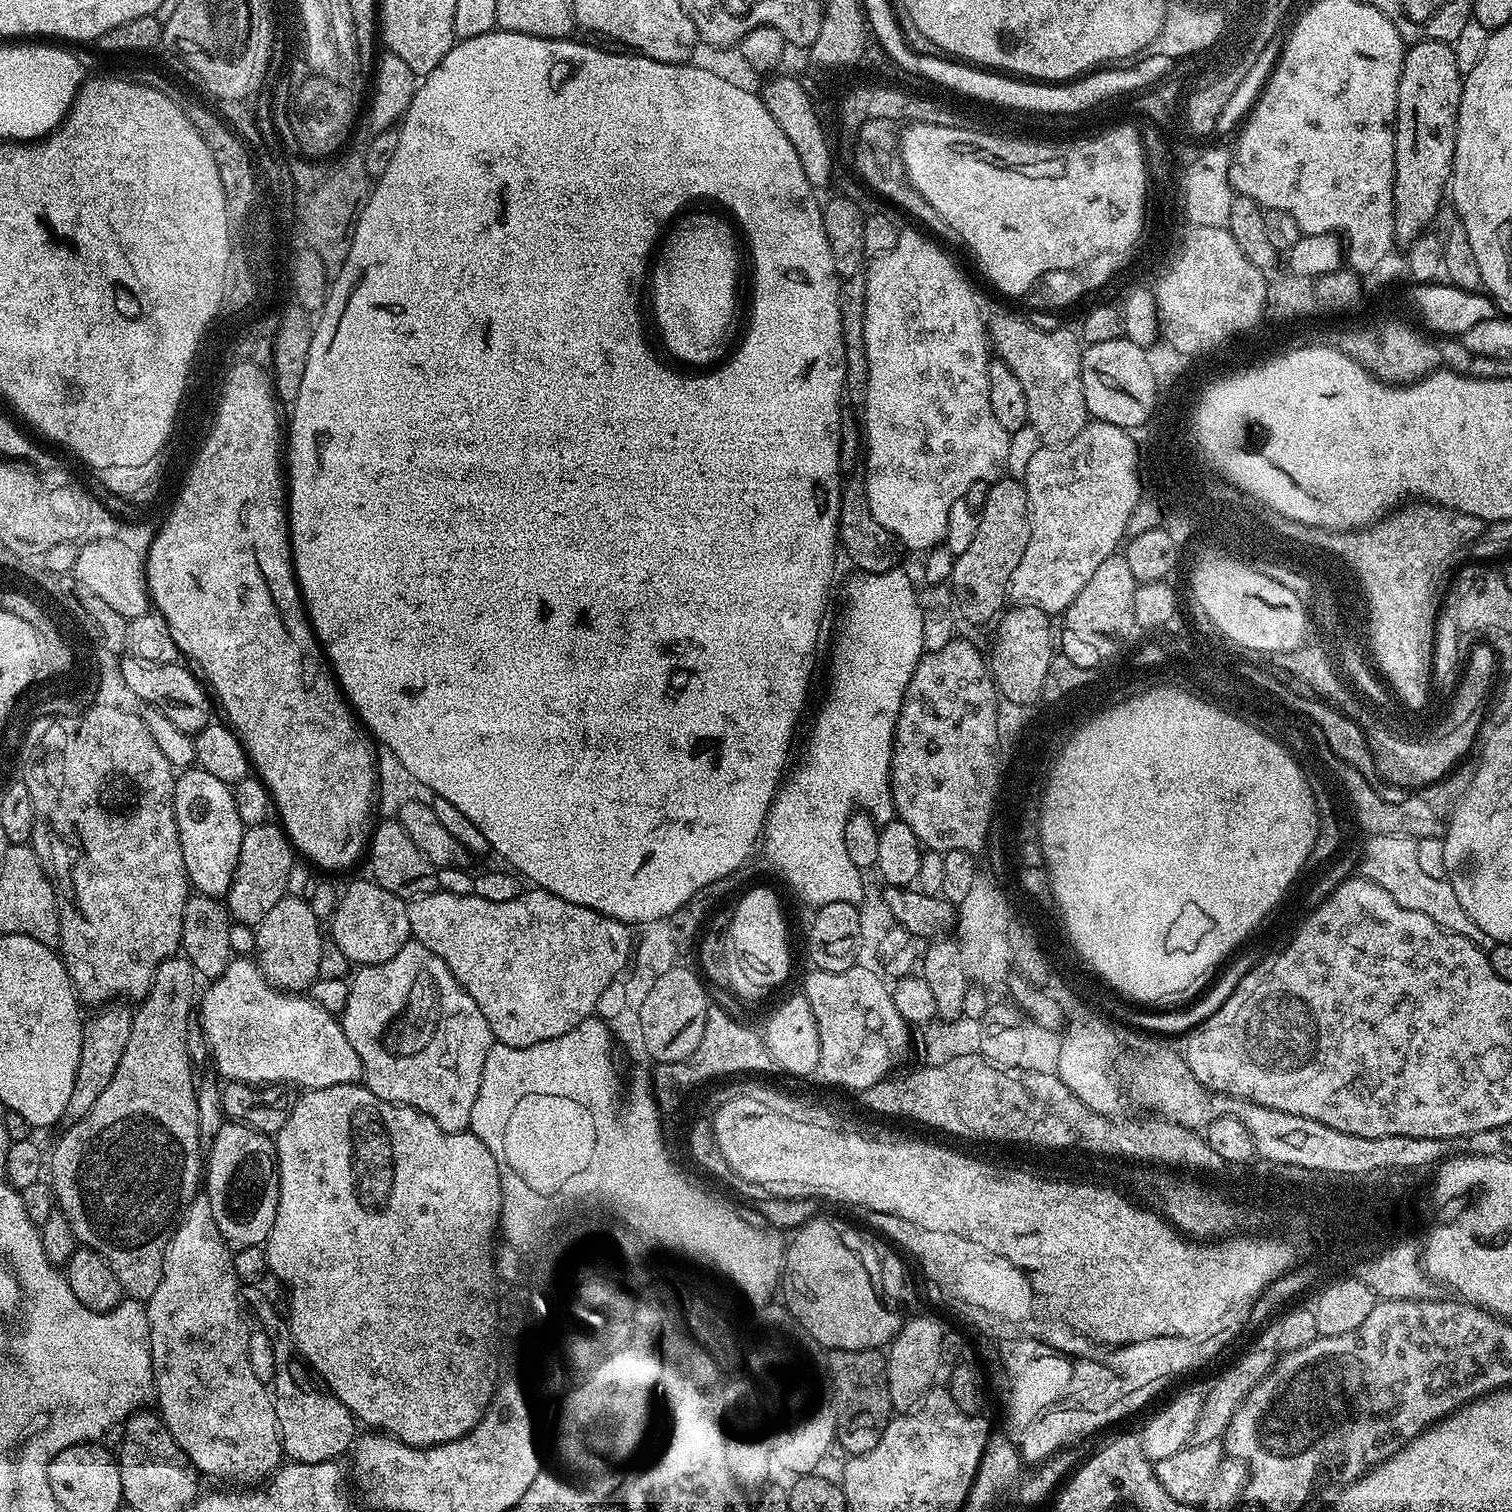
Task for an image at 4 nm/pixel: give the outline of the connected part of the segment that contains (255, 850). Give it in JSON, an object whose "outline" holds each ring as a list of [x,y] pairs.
{"outline":[[[269,822],[245,828],[242,850],[238,850],[238,866],[226,897],[227,912],[231,919],[238,924],[260,924],[262,918],[266,918],[266,914],[270,914],[270,910],[274,910],[274,906],[278,906],[278,902],[286,895],[287,878],[293,863],[292,842],[279,823]]]}

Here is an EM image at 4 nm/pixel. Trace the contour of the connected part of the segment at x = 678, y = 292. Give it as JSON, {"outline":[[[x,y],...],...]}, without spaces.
{"outline":[[[708,216],[688,220],[672,236],[672,244],[659,249],[650,272],[652,312],[665,346],[682,363],[712,366],[725,359],[736,328],[736,268],[728,228]]]}

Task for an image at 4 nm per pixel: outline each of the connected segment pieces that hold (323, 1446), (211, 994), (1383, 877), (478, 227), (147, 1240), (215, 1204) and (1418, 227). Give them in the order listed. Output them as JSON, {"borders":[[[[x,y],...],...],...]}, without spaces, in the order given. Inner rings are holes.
{"borders":[[[[256,1286],[245,1287],[242,1292],[242,1304],[247,1311],[249,1308],[262,1323],[272,1324],[268,1328],[269,1334],[272,1335],[272,1384],[270,1380],[270,1392],[276,1405],[276,1425],[280,1427],[280,1446],[283,1455],[289,1461],[298,1464],[317,1464],[327,1460],[336,1460],[344,1451],[345,1455],[353,1447],[358,1436],[358,1431],[356,1432],[358,1422],[348,1408],[342,1406],[335,1394],[328,1391],[327,1387],[313,1375],[307,1363],[297,1352],[287,1323],[281,1322],[281,1313],[280,1316],[276,1313],[276,1308],[268,1301],[267,1294],[259,1292],[258,1289],[259,1287]]],[[[232,958],[225,972],[207,986],[209,988],[205,990],[204,997],[202,992],[198,1000],[198,1020],[200,1016],[200,1028],[212,1051],[215,1071],[225,1081],[237,1080],[253,1086],[297,1084],[300,1090],[311,1090],[355,1084],[363,1077],[362,1062],[358,1054],[354,1054],[354,1046],[350,1046],[339,1019],[307,995],[272,987],[260,973],[260,965],[255,959]]],[[[1397,833],[1368,836],[1362,844],[1362,855],[1359,860],[1359,871],[1365,880],[1374,882],[1398,902],[1398,906],[1406,906],[1406,910],[1418,910],[1418,914],[1426,914],[1426,918],[1434,918],[1440,928],[1466,938],[1478,950],[1487,953],[1497,944],[1486,930],[1481,930],[1474,923],[1474,918],[1466,914],[1462,902],[1458,902],[1458,894],[1454,894],[1454,886],[1450,886],[1447,878],[1439,880],[1430,878],[1418,867],[1416,840]]],[[[493,30],[493,31],[490,31],[490,32],[487,32],[487,33],[486,33],[486,34],[482,34],[482,35],[481,35],[481,36],[479,36],[479,37],[478,37],[478,38],[470,38],[470,39],[469,39],[469,40],[462,40],[462,41],[459,41],[459,42],[457,42],[457,43],[455,43],[455,44],[453,44],[453,46],[452,46],[452,48],[451,48],[451,50],[450,50],[450,51],[448,51],[448,53],[447,53],[447,54],[446,54],[446,58],[442,58],[442,62],[441,62],[441,63],[440,63],[440,64],[439,64],[439,66],[438,66],[438,67],[436,67],[436,69],[435,69],[435,70],[434,70],[434,71],[433,71],[433,72],[430,72],[430,73],[428,73],[428,75],[427,75],[427,76],[425,76],[425,77],[423,77],[423,79],[421,79],[421,80],[420,80],[420,81],[419,81],[419,84],[418,84],[418,87],[417,87],[417,89],[416,89],[416,93],[415,93],[415,94],[414,94],[414,98],[413,98],[413,99],[412,99],[412,101],[411,101],[411,102],[410,102],[410,106],[409,106],[409,107],[408,107],[408,112],[407,112],[407,113],[406,113],[406,114],[405,114],[405,116],[404,116],[404,118],[403,118],[403,120],[401,120],[401,121],[400,121],[400,123],[399,123],[399,125],[398,125],[398,127],[399,127],[399,130],[400,130],[400,137],[399,137],[399,138],[398,138],[398,150],[394,150],[394,154],[393,154],[393,155],[392,155],[392,157],[391,157],[391,158],[390,158],[390,166],[386,166],[386,170],[385,170],[385,171],[384,171],[384,173],[383,173],[383,174],[382,174],[382,175],[380,175],[380,177],[379,177],[379,178],[378,178],[378,179],[377,179],[377,180],[376,180],[376,181],[375,181],[375,183],[373,183],[373,184],[372,184],[372,185],[371,185],[371,188],[370,188],[370,191],[369,191],[369,194],[368,194],[368,200],[367,200],[367,202],[365,202],[365,204],[364,204],[364,208],[363,208],[363,210],[361,210],[361,212],[360,212],[360,217],[359,217],[359,218],[358,218],[358,222],[357,222],[357,223],[356,223],[356,229],[355,229],[355,230],[354,230],[354,238],[353,238],[353,239],[352,239],[352,245],[351,245],[351,246],[350,246],[350,254],[349,254],[349,255],[348,255],[348,257],[347,257],[347,258],[346,258],[346,262],[345,262],[345,263],[344,263],[344,265],[343,265],[343,266],[342,266],[342,270],[341,270],[341,271],[340,271],[340,272],[338,272],[338,273],[335,273],[335,276],[334,276],[334,279],[333,279],[333,280],[332,280],[332,281],[331,281],[331,284],[330,284],[330,291],[329,291],[329,293],[328,293],[328,297],[327,297],[327,298],[326,298],[326,302],[325,302],[325,303],[324,303],[324,306],[323,306],[323,308],[321,308],[321,309],[320,309],[320,311],[319,311],[319,313],[318,313],[318,319],[317,319],[317,320],[316,320],[316,321],[315,321],[315,324],[314,324],[314,327],[313,327],[313,329],[312,329],[312,341],[311,341],[311,342],[310,342],[310,358],[306,358],[306,374],[302,374],[302,390],[298,390],[298,398],[297,398],[297,399],[296,399],[296,401],[295,401],[295,402],[294,402],[294,403],[293,403],[293,404],[292,404],[292,405],[291,405],[291,408],[292,408],[292,429],[290,429],[290,430],[289,430],[289,432],[288,432],[288,429],[287,429],[287,432],[286,432],[286,488],[287,488],[287,492],[286,492],[286,507],[287,507],[287,510],[288,510],[288,522],[289,522],[289,525],[290,525],[290,539],[291,539],[291,541],[292,541],[292,562],[293,562],[293,565],[294,565],[294,567],[295,567],[295,569],[296,569],[296,582],[297,582],[297,584],[299,584],[299,585],[300,585],[300,594],[301,594],[301,597],[302,597],[302,599],[303,599],[303,601],[304,601],[304,606],[305,606],[305,609],[306,609],[306,611],[307,611],[307,614],[308,614],[308,619],[309,619],[309,620],[311,620],[311,621],[312,621],[312,630],[313,630],[313,632],[315,632],[315,634],[316,634],[316,639],[317,639],[317,640],[319,640],[319,642],[320,642],[320,646],[321,646],[321,648],[323,648],[323,650],[324,650],[324,654],[325,654],[325,656],[327,656],[327,657],[328,657],[328,662],[329,662],[329,664],[331,664],[331,666],[332,666],[332,670],[333,670],[333,673],[334,673],[334,675],[335,675],[335,677],[336,677],[336,683],[337,683],[337,684],[339,684],[339,685],[340,685],[340,690],[341,690],[341,692],[343,692],[343,693],[344,693],[344,695],[345,695],[345,697],[346,697],[346,699],[347,699],[347,701],[348,701],[348,703],[349,703],[349,704],[351,704],[351,705],[352,705],[352,707],[353,707],[353,709],[354,709],[354,711],[355,711],[355,713],[356,713],[356,715],[357,715],[357,717],[358,717],[358,719],[359,719],[359,721],[360,721],[360,723],[361,723],[361,725],[363,725],[363,727],[364,727],[364,728],[365,728],[365,729],[367,729],[367,731],[368,731],[368,732],[369,732],[369,733],[371,733],[371,735],[372,735],[372,736],[373,736],[373,737],[375,737],[375,739],[376,739],[376,736],[377,736],[377,738],[378,738],[378,739],[380,739],[380,740],[378,740],[378,741],[379,741],[379,743],[380,743],[380,744],[381,744],[381,745],[384,745],[384,746],[386,746],[386,747],[388,747],[388,748],[389,748],[389,750],[391,750],[391,751],[393,751],[393,752],[394,752],[394,754],[396,754],[396,755],[397,755],[397,756],[398,756],[398,761],[399,761],[399,762],[402,762],[402,764],[403,764],[403,765],[404,765],[404,766],[406,766],[406,768],[407,768],[407,770],[410,770],[410,772],[411,772],[411,773],[412,773],[412,774],[414,774],[414,776],[415,776],[415,778],[416,778],[416,779],[417,779],[417,780],[418,780],[418,782],[420,782],[420,783],[421,783],[421,784],[422,784],[422,786],[423,786],[423,787],[424,787],[424,789],[425,789],[425,790],[427,790],[427,791],[428,791],[428,792],[429,792],[429,793],[431,793],[431,795],[432,795],[432,796],[433,796],[433,797],[438,797],[438,796],[441,796],[441,797],[442,797],[442,798],[446,798],[446,802],[450,802],[450,803],[452,803],[452,804],[453,804],[453,806],[458,806],[458,810],[462,810],[462,814],[466,814],[466,818],[470,818],[470,822],[474,822],[474,823],[475,823],[475,824],[476,824],[476,825],[477,825],[477,826],[478,826],[478,830],[482,830],[482,834],[483,834],[483,836],[484,836],[484,837],[486,837],[486,842],[487,842],[487,843],[488,843],[488,846],[489,846],[489,849],[491,849],[491,851],[492,851],[492,852],[493,852],[493,853],[494,853],[494,852],[495,852],[495,851],[496,851],[496,852],[497,852],[497,854],[498,854],[498,855],[500,855],[500,856],[501,856],[501,858],[502,858],[502,859],[504,859],[504,860],[505,860],[505,862],[506,862],[506,863],[508,863],[508,864],[505,864],[505,865],[507,865],[507,867],[508,867],[508,868],[509,868],[509,869],[511,869],[511,871],[513,871],[513,872],[515,872],[515,873],[517,873],[517,874],[519,874],[519,875],[520,875],[520,876],[521,876],[521,877],[523,877],[523,879],[524,879],[524,880],[525,880],[525,881],[527,881],[527,883],[528,883],[528,880],[529,880],[529,882],[530,882],[530,883],[529,883],[529,885],[532,885],[532,886],[535,886],[535,887],[538,887],[538,888],[542,888],[542,889],[544,889],[544,891],[546,891],[546,892],[553,892],[553,893],[554,893],[554,895],[555,895],[555,896],[557,896],[557,897],[558,897],[558,898],[562,898],[562,899],[563,899],[563,900],[565,900],[565,901],[566,901],[566,902],[574,902],[574,903],[575,903],[575,904],[577,904],[577,905],[578,905],[578,906],[586,906],[586,907],[587,907],[587,908],[589,908],[589,909],[590,909],[590,910],[594,910],[594,911],[595,911],[595,912],[600,912],[600,913],[602,913],[602,914],[603,914],[603,915],[604,915],[604,916],[609,916],[609,917],[610,917],[610,918],[614,918],[614,919],[615,919],[615,920],[620,920],[620,921],[621,921],[621,922],[623,922],[623,924],[627,924],[627,925],[629,925],[629,926],[637,926],[637,925],[636,925],[636,924],[640,924],[640,926],[647,926],[647,925],[649,925],[649,924],[651,924],[651,922],[652,922],[652,921],[653,921],[653,920],[660,920],[660,919],[666,919],[666,918],[668,918],[668,917],[670,917],[670,916],[672,916],[672,915],[673,915],[673,914],[674,914],[674,912],[675,912],[675,911],[676,911],[676,910],[678,910],[678,908],[679,908],[679,907],[680,907],[680,906],[682,906],[682,904],[683,904],[683,903],[685,903],[685,902],[687,902],[687,900],[688,900],[688,899],[691,899],[691,898],[693,898],[693,896],[694,896],[694,895],[696,895],[696,894],[698,894],[698,892],[699,892],[699,891],[701,891],[701,890],[703,890],[703,889],[704,889],[704,888],[705,888],[705,887],[706,887],[706,886],[710,886],[710,884],[711,884],[711,883],[712,883],[712,882],[716,882],[716,881],[717,881],[717,880],[718,880],[718,879],[722,879],[722,878],[726,878],[726,877],[727,877],[727,876],[728,876],[728,875],[730,875],[730,874],[732,874],[732,873],[734,873],[734,872],[736,872],[736,871],[738,871],[738,870],[740,870],[740,869],[743,869],[743,868],[744,868],[744,867],[745,867],[745,865],[746,865],[746,864],[744,864],[744,863],[746,863],[746,862],[747,862],[747,860],[748,860],[748,855],[750,855],[750,854],[751,854],[751,852],[752,852],[752,851],[754,851],[754,850],[755,850],[755,848],[756,848],[756,843],[757,843],[757,844],[758,844],[758,845],[759,845],[759,844],[760,844],[760,843],[761,843],[761,840],[762,840],[762,833],[763,833],[763,832],[764,832],[764,831],[765,831],[765,824],[766,824],[766,823],[767,823],[767,821],[768,821],[768,811],[770,811],[770,809],[771,809],[771,808],[772,808],[772,802],[773,802],[773,800],[775,800],[775,798],[776,798],[776,793],[777,793],[777,792],[779,792],[779,791],[780,791],[780,785],[781,785],[781,783],[782,783],[782,781],[783,781],[783,780],[784,780],[784,779],[785,779],[785,776],[786,776],[786,771],[785,771],[785,772],[784,772],[784,767],[786,767],[786,766],[787,766],[787,764],[788,764],[788,751],[790,751],[790,750],[791,750],[791,748],[792,748],[792,735],[794,735],[794,734],[795,734],[795,732],[796,732],[796,723],[798,723],[798,722],[799,722],[799,720],[800,720],[800,715],[802,715],[802,714],[803,714],[803,712],[804,712],[804,703],[806,703],[806,702],[807,702],[807,700],[808,700],[808,687],[810,687],[810,686],[811,686],[811,684],[812,684],[812,671],[814,671],[814,670],[815,670],[815,668],[816,668],[816,647],[818,647],[818,646],[819,646],[819,644],[820,644],[820,623],[822,623],[822,622],[823,622],[823,620],[824,620],[824,611],[826,611],[826,610],[827,610],[827,608],[828,608],[828,591],[830,591],[830,590],[831,590],[831,588],[832,588],[832,579],[834,579],[834,578],[835,578],[835,576],[836,576],[836,552],[837,552],[837,556],[838,556],[838,525],[839,525],[839,522],[840,522],[840,493],[841,493],[841,491],[842,491],[842,473],[841,473],[841,470],[840,470],[840,414],[841,414],[841,411],[842,411],[842,405],[840,405],[840,403],[842,403],[842,402],[843,402],[843,403],[845,403],[845,400],[846,400],[846,393],[845,393],[845,390],[844,390],[844,379],[845,379],[845,378],[846,378],[846,350],[845,350],[845,349],[844,349],[844,343],[843,343],[843,342],[842,342],[842,310],[841,310],[841,309],[840,309],[840,286],[841,286],[841,283],[842,283],[842,278],[841,278],[841,277],[840,277],[840,275],[839,275],[839,274],[838,274],[838,273],[837,273],[837,272],[836,272],[836,271],[835,271],[835,270],[834,270],[834,258],[833,258],[833,257],[832,257],[832,255],[831,255],[831,254],[830,254],[830,242],[829,242],[829,241],[828,241],[828,239],[827,239],[827,238],[826,238],[826,230],[825,230],[825,229],[824,229],[824,214],[823,214],[823,211],[822,211],[822,204],[821,204],[821,201],[820,201],[820,200],[819,200],[819,199],[818,199],[818,200],[817,200],[817,201],[816,201],[816,196],[818,196],[818,192],[817,192],[817,189],[815,189],[815,188],[813,188],[813,186],[812,186],[812,183],[810,183],[810,182],[809,182],[809,180],[808,180],[808,179],[807,179],[807,178],[806,178],[806,170],[802,170],[802,162],[798,162],[798,154],[794,154],[794,146],[790,146],[790,138],[786,138],[786,134],[782,134],[782,130],[781,130],[781,129],[780,129],[780,127],[779,127],[779,126],[778,126],[778,122],[774,122],[774,118],[773,118],[773,117],[772,117],[772,115],[771,115],[771,114],[770,114],[770,110],[766,110],[766,106],[765,106],[765,105],[764,105],[764,102],[763,102],[763,99],[761,99],[761,97],[760,97],[760,96],[759,96],[759,95],[757,95],[757,93],[756,93],[756,96],[755,96],[755,94],[754,94],[754,93],[752,93],[752,92],[747,92],[747,90],[746,90],[746,89],[744,89],[744,88],[739,88],[739,86],[738,86],[738,85],[736,85],[736,84],[735,84],[735,82],[734,82],[734,81],[732,81],[732,80],[727,80],[727,78],[726,78],[726,77],[724,77],[724,76],[719,76],[719,74],[718,74],[718,73],[716,73],[716,72],[711,72],[711,70],[710,70],[710,69],[708,69],[708,68],[695,68],[695,66],[694,66],[694,65],[695,65],[695,63],[692,63],[692,62],[689,62],[689,63],[686,63],[686,64],[667,64],[667,63],[666,63],[666,62],[654,62],[654,58],[646,58],[646,57],[645,57],[645,56],[633,56],[633,55],[631,55],[631,54],[629,54],[629,53],[628,53],[628,52],[627,52],[627,51],[624,51],[624,50],[620,50],[620,51],[616,51],[616,50],[609,50],[609,49],[608,49],[608,48],[607,48],[607,47],[604,47],[604,48],[605,48],[605,49],[604,49],[604,48],[595,48],[595,46],[594,46],[594,45],[592,45],[592,44],[583,44],[583,42],[582,42],[582,41],[580,41],[580,40],[576,40],[576,39],[577,39],[577,38],[569,38],[569,39],[566,39],[566,40],[551,40],[551,39],[550,39],[550,38],[538,38],[538,37],[537,37],[537,36],[531,36],[531,35],[530,35],[530,34],[522,34],[522,33],[521,33],[521,32],[506,32],[506,31],[503,31],[503,30]],[[688,196],[720,196],[720,200],[724,200],[724,204],[732,204],[732,208],[736,208],[736,216],[740,216],[740,220],[744,220],[744,224],[748,224],[748,232],[752,232],[752,244],[756,244],[756,257],[754,257],[754,258],[753,258],[753,259],[752,259],[752,261],[750,261],[750,268],[752,268],[752,317],[750,317],[750,318],[749,318],[749,320],[748,320],[748,333],[746,333],[746,334],[745,334],[745,336],[744,336],[744,341],[742,341],[742,342],[741,342],[741,344],[740,344],[740,349],[738,349],[738,350],[737,350],[737,352],[736,352],[736,353],[734,353],[734,352],[735,352],[735,351],[733,351],[733,352],[732,352],[732,353],[731,353],[731,355],[729,355],[729,356],[728,356],[728,357],[727,357],[727,360],[726,360],[726,362],[724,362],[724,363],[721,363],[721,364],[720,364],[720,365],[719,365],[719,366],[716,366],[716,367],[713,367],[713,368],[712,368],[712,369],[711,369],[711,370],[704,370],[704,371],[701,371],[701,372],[704,372],[704,373],[702,373],[702,374],[701,374],[701,376],[683,376],[683,374],[682,374],[682,373],[680,373],[680,372],[675,372],[675,370],[674,370],[674,369],[672,369],[672,368],[667,368],[667,366],[666,366],[666,365],[664,365],[664,364],[663,364],[663,362],[662,362],[662,361],[660,361],[660,360],[659,360],[659,358],[658,358],[658,357],[656,357],[656,356],[655,356],[655,354],[654,354],[654,353],[652,353],[652,352],[651,352],[651,350],[650,350],[650,349],[648,349],[648,340],[647,340],[647,338],[646,338],[646,337],[644,337],[644,324],[643,324],[643,322],[642,322],[642,321],[640,321],[640,287],[642,287],[642,286],[643,286],[643,284],[644,284],[644,287],[645,287],[645,284],[646,284],[646,277],[647,277],[647,276],[648,276],[648,275],[649,275],[649,272],[650,272],[650,257],[651,257],[651,256],[652,256],[652,255],[653,255],[653,252],[654,252],[654,249],[652,249],[652,236],[656,236],[656,232],[657,232],[657,230],[659,230],[659,228],[660,228],[660,224],[664,224],[664,223],[665,223],[665,222],[667,222],[667,220],[668,220],[668,216],[669,216],[669,214],[670,214],[670,213],[672,213],[672,212],[676,212],[676,208],[680,208],[680,204],[684,204],[684,200],[688,200]]],[[[177,954],[160,963],[147,994],[135,1009],[130,1042],[126,1042],[122,1062],[118,1062],[110,1086],[102,1090],[98,1102],[90,1106],[81,1120],[67,1125],[69,1128],[61,1134],[52,1156],[50,1152],[50,1183],[56,1208],[66,1214],[77,1241],[97,1252],[106,1266],[114,1270],[114,1278],[118,1278],[125,1293],[141,1302],[158,1290],[167,1244],[184,1208],[202,1184],[197,1081],[192,1080],[192,1056],[188,1053],[188,1019],[194,1016],[196,982],[197,972],[185,955]]],[[[224,1122],[213,1148],[206,1153],[206,1193],[214,1222],[232,1250],[263,1245],[278,1214],[280,1176],[276,1172],[276,1141],[268,1134],[244,1122]]],[[[1421,40],[1404,53],[1404,65],[1396,95],[1396,177],[1394,178],[1394,230],[1397,241],[1407,246],[1433,223],[1435,212],[1446,199],[1452,179],[1452,159],[1456,149],[1456,119],[1464,89],[1462,73],[1454,62],[1451,43]]]]}

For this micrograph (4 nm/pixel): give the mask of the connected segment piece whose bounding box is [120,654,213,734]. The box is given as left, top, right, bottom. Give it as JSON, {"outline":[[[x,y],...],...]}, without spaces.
{"outline":[[[131,654],[125,655],[124,658],[125,660],[120,664],[120,676],[124,679],[125,686],[138,699],[145,700],[143,703],[147,707],[162,710],[162,714],[166,714],[166,718],[170,718],[170,722],[174,722],[174,726],[178,726],[178,730],[189,734],[201,732],[210,723],[211,716],[208,715],[212,712],[213,701],[210,699],[205,685],[199,679],[196,681],[183,668],[183,663],[155,664]]]}

